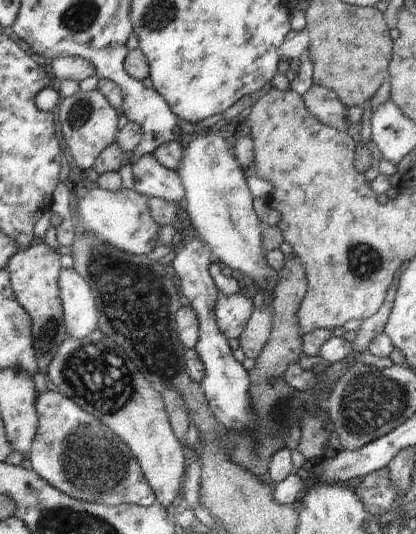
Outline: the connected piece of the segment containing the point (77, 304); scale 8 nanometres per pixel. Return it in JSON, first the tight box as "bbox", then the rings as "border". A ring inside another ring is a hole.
{"bbox":[59,267,98,337],"border":[[[73,267],[62,270],[59,286],[69,335],[88,337],[98,327],[98,307],[90,285]]]}

